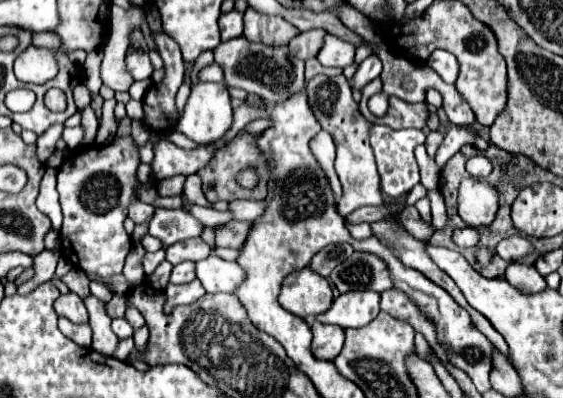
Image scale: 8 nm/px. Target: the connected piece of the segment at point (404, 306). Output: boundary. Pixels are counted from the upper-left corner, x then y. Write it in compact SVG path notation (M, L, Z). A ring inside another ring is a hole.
M386 289L382 291L382 301L380 301L380 307L390 313L394 319L400 319L400 321L406 321L410 323L416 331L420 331L432 345L432 349L436 351L436 355L442 359L442 361L448 361L448 357L444 355L444 349L436 343L436 335L432 331L432 323L428 323L428 319L420 317L420 309L400 291L396 289Z

